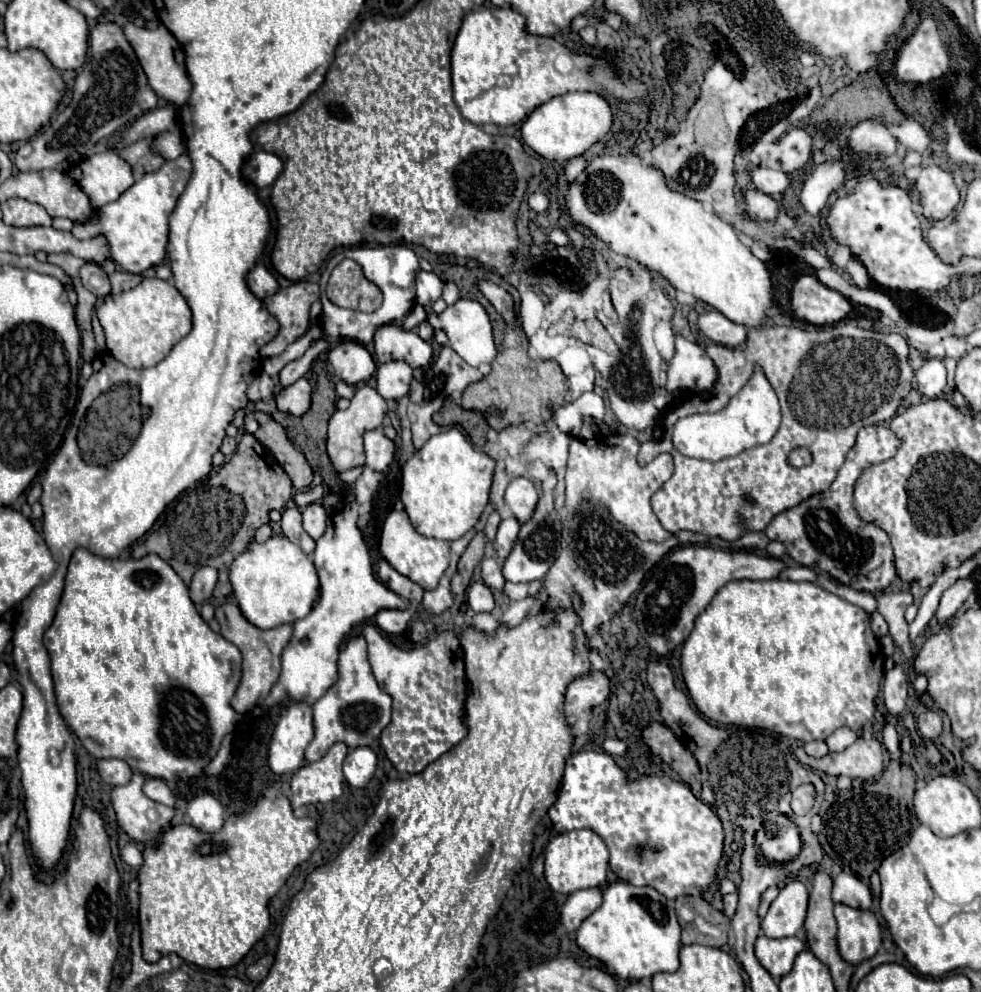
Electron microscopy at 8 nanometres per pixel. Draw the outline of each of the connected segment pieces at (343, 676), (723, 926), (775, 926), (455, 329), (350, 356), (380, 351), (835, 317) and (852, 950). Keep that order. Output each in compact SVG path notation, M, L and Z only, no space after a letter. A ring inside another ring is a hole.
M356 636L346 642L338 658L338 680L332 688L314 704L314 740L306 748L306 762L320 760L328 748L336 742L344 742L348 748L370 746L380 738L382 730L392 720L392 696L384 692L370 668L366 654L366 640Z
M702 896L678 898L676 910L680 912L678 922L682 926L682 944L704 944L712 948L722 948L728 944L730 918ZM682 908L694 910L694 918L684 920Z
M792 880L782 886L778 898L770 904L768 914L762 918L762 930L768 938L794 936L806 918L808 890L802 882Z
M458 300L456 304L448 306L442 314L428 314L428 322L436 328L436 330L444 330L450 346L454 348L454 352L458 356L462 356L462 360L466 360L470 366L480 366L480 364L490 364L496 356L496 346L492 340L492 326L490 326L490 318L486 314L486 310L474 302L474 300Z
M346 340L330 348L328 362L336 370L336 376L342 378L346 384L366 382L376 370L370 352L354 340Z
M398 324L378 326L374 332L374 352L380 364L390 360L408 362L412 368L426 366L432 358L432 346L414 330L404 330Z
M814 274L796 278L791 292L791 310L796 318L816 326L822 322L840 322L850 312L850 300L824 286Z
M836 904L834 916L838 922L836 942L842 960L846 960L852 966L858 966L880 950L882 946L880 924L870 910Z

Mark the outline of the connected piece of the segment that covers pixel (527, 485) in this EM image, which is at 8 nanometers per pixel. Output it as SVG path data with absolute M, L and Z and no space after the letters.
M520 476L508 484L504 502L520 522L526 522L530 518L530 512L534 512L534 504L538 502L538 490L532 480Z

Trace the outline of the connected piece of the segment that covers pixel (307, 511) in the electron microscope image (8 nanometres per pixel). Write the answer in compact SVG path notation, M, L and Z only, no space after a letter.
M308 504L302 510L302 518L304 518L304 530L318 540L318 536L322 536L322 532L326 530L326 510L322 504Z

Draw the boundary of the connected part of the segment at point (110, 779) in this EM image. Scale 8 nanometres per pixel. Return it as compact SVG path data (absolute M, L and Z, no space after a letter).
M108 758L108 760L98 760L98 774L102 778L102 782L110 784L110 786L120 786L120 784L128 784L132 778L132 770L124 760L118 758Z

